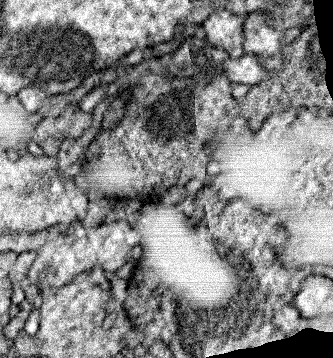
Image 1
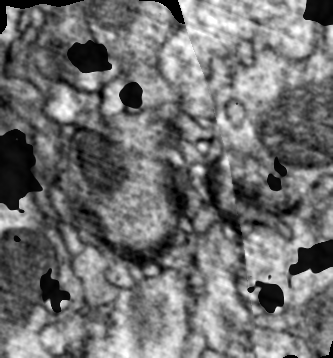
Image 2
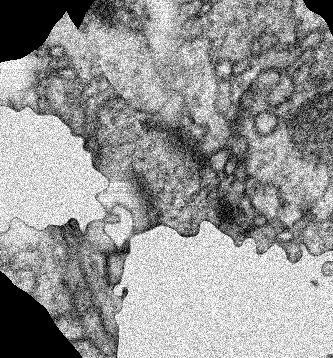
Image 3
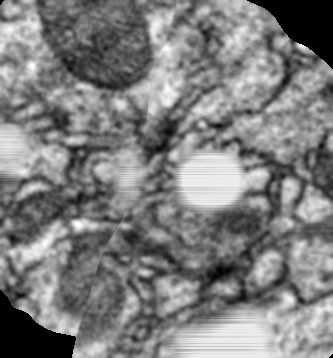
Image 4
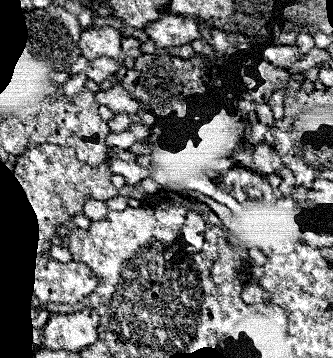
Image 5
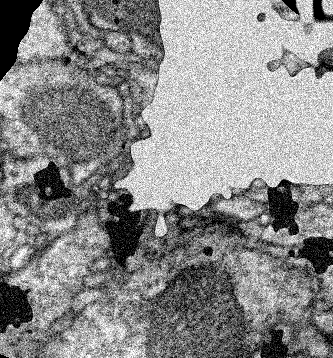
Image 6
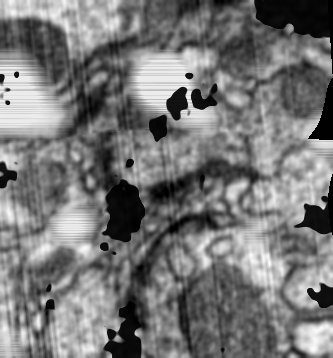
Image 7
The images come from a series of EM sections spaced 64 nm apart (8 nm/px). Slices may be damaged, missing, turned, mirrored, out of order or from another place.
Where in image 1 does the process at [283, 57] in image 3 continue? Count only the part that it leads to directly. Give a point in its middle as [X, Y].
[118, 288]

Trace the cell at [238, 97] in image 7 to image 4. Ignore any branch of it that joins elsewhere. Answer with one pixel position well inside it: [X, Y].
[299, 167]

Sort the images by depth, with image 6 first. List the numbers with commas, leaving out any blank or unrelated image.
6, 4, 5, 7, 2, 1, 3

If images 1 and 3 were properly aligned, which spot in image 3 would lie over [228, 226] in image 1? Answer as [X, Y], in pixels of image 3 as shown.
[298, 177]

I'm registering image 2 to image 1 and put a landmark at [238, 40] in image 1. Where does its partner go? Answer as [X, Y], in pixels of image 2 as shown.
[85, 94]

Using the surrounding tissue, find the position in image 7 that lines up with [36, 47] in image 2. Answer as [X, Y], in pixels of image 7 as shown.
[247, 25]

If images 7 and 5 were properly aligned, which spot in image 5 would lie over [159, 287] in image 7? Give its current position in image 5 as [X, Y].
[218, 256]

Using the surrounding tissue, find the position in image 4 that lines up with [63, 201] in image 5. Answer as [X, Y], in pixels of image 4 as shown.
[223, 68]

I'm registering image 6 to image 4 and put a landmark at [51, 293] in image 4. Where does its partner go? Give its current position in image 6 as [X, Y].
[24, 126]

